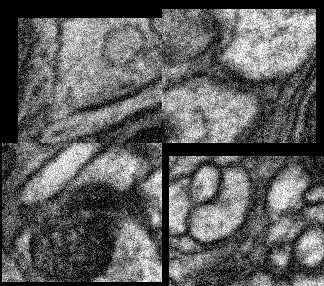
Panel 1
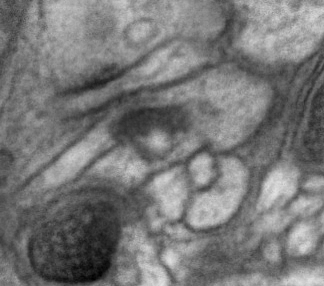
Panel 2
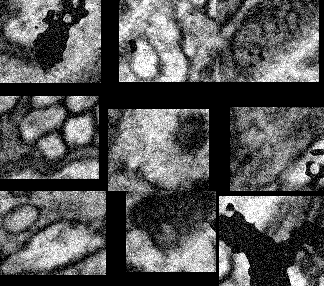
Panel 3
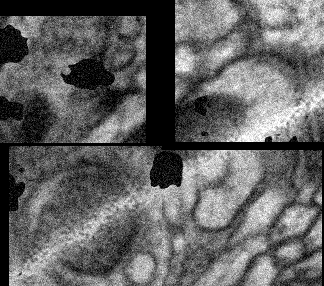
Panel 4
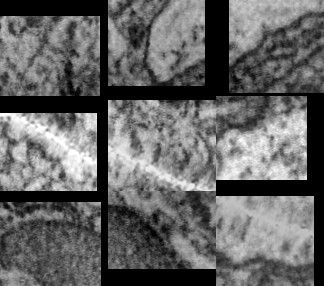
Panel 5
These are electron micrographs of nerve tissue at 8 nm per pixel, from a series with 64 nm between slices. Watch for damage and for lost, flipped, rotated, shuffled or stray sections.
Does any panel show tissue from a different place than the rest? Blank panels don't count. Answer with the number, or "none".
5

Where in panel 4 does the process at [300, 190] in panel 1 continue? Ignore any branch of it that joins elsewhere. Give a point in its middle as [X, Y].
[260, 216]

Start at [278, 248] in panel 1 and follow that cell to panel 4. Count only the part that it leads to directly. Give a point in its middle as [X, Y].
[258, 281]

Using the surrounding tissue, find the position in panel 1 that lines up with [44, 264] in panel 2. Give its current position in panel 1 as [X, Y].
[45, 260]

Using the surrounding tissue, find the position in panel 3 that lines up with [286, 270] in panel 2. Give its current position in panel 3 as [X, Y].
[69, 156]

